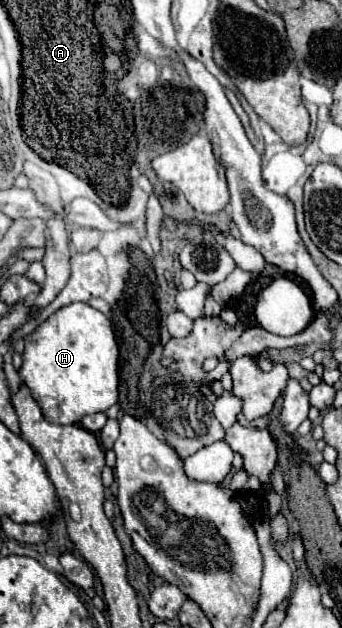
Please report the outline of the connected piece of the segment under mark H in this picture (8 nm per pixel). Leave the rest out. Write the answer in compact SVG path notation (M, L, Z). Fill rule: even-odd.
M88 303L60 307L26 337L18 373L50 423L74 425L84 415L106 411L118 403L118 345L110 319Z

